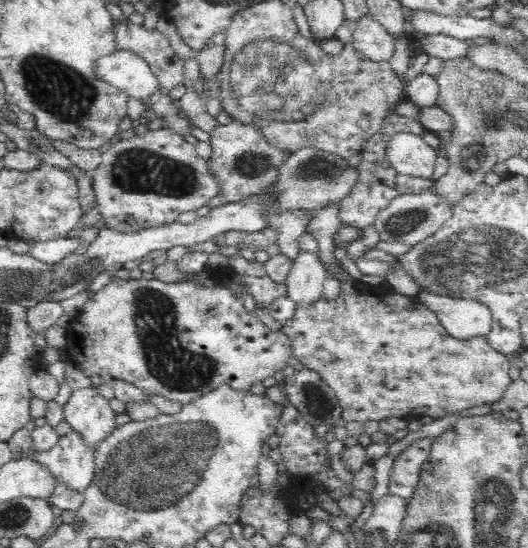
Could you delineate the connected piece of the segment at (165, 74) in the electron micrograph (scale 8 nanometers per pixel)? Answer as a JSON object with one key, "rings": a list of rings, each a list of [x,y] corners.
{"rings":[[[114,20],[114,39],[116,50],[131,50],[148,61],[158,84],[166,90],[172,90],[184,84],[185,59],[178,57],[170,40],[156,29],[146,30],[129,20],[125,23]]]}

